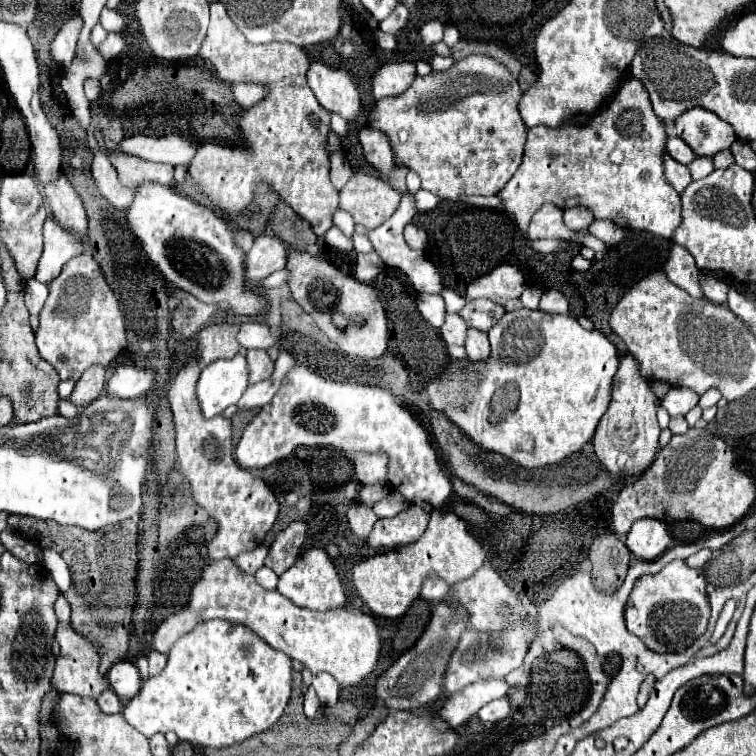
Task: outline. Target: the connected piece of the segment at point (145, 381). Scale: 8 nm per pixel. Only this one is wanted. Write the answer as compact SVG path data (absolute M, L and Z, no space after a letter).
M122 368L108 380L108 396L112 398L138 398L148 396L154 388L154 370L144 368Z

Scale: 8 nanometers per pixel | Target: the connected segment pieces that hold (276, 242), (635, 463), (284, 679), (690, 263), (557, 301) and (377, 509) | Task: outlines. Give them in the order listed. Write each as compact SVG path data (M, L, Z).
M258 236L248 250L248 280L262 282L276 270L286 268L288 246L278 236Z
M626 354L620 358L620 368L612 384L612 402L594 434L594 452L610 476L636 478L652 466L660 448L658 440L660 426L656 420L656 396L652 394L648 380L638 374L636 360Z
M208 620L184 634L168 652L168 664L160 676L142 682L140 692L126 704L124 718L144 736L176 732L182 742L204 748L228 748L272 728L292 694L292 660L258 638L248 626L228 620Z
M672 244L672 254L664 264L664 272L670 282L684 288L692 298L704 298L700 288L700 268L696 266L692 254L688 254L682 246Z
M548 290L542 294L540 310L548 314L568 314L568 300L558 290Z
M390 492L386 498L382 498L380 502L376 502L376 504L372 506L372 510L374 510L374 514L376 514L378 518L396 516L396 512L402 512L402 510L406 510L406 508L408 508L408 504L406 504L404 498L400 498L396 492Z

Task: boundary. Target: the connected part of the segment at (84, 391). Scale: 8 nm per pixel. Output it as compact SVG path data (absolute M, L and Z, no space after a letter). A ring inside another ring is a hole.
M92 366L92 370L86 370L82 374L82 378L76 382L76 388L70 396L70 402L84 408L90 402L94 402L96 398L100 398L104 382L106 382L104 374L106 374L106 370L102 366Z

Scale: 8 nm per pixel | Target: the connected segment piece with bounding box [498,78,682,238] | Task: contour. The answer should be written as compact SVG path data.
M626 78L612 102L600 110L588 124L564 124L560 130L548 126L528 128L528 140L524 146L522 164L510 182L498 192L504 210L514 216L522 230L528 228L530 218L544 204L554 204L562 210L584 206L590 208L596 220L610 220L624 230L644 230L656 236L670 238L674 228L682 222L680 218L680 194L670 188L664 178L662 152L666 144L664 122L656 118L652 104L648 102L648 90L638 78Z

